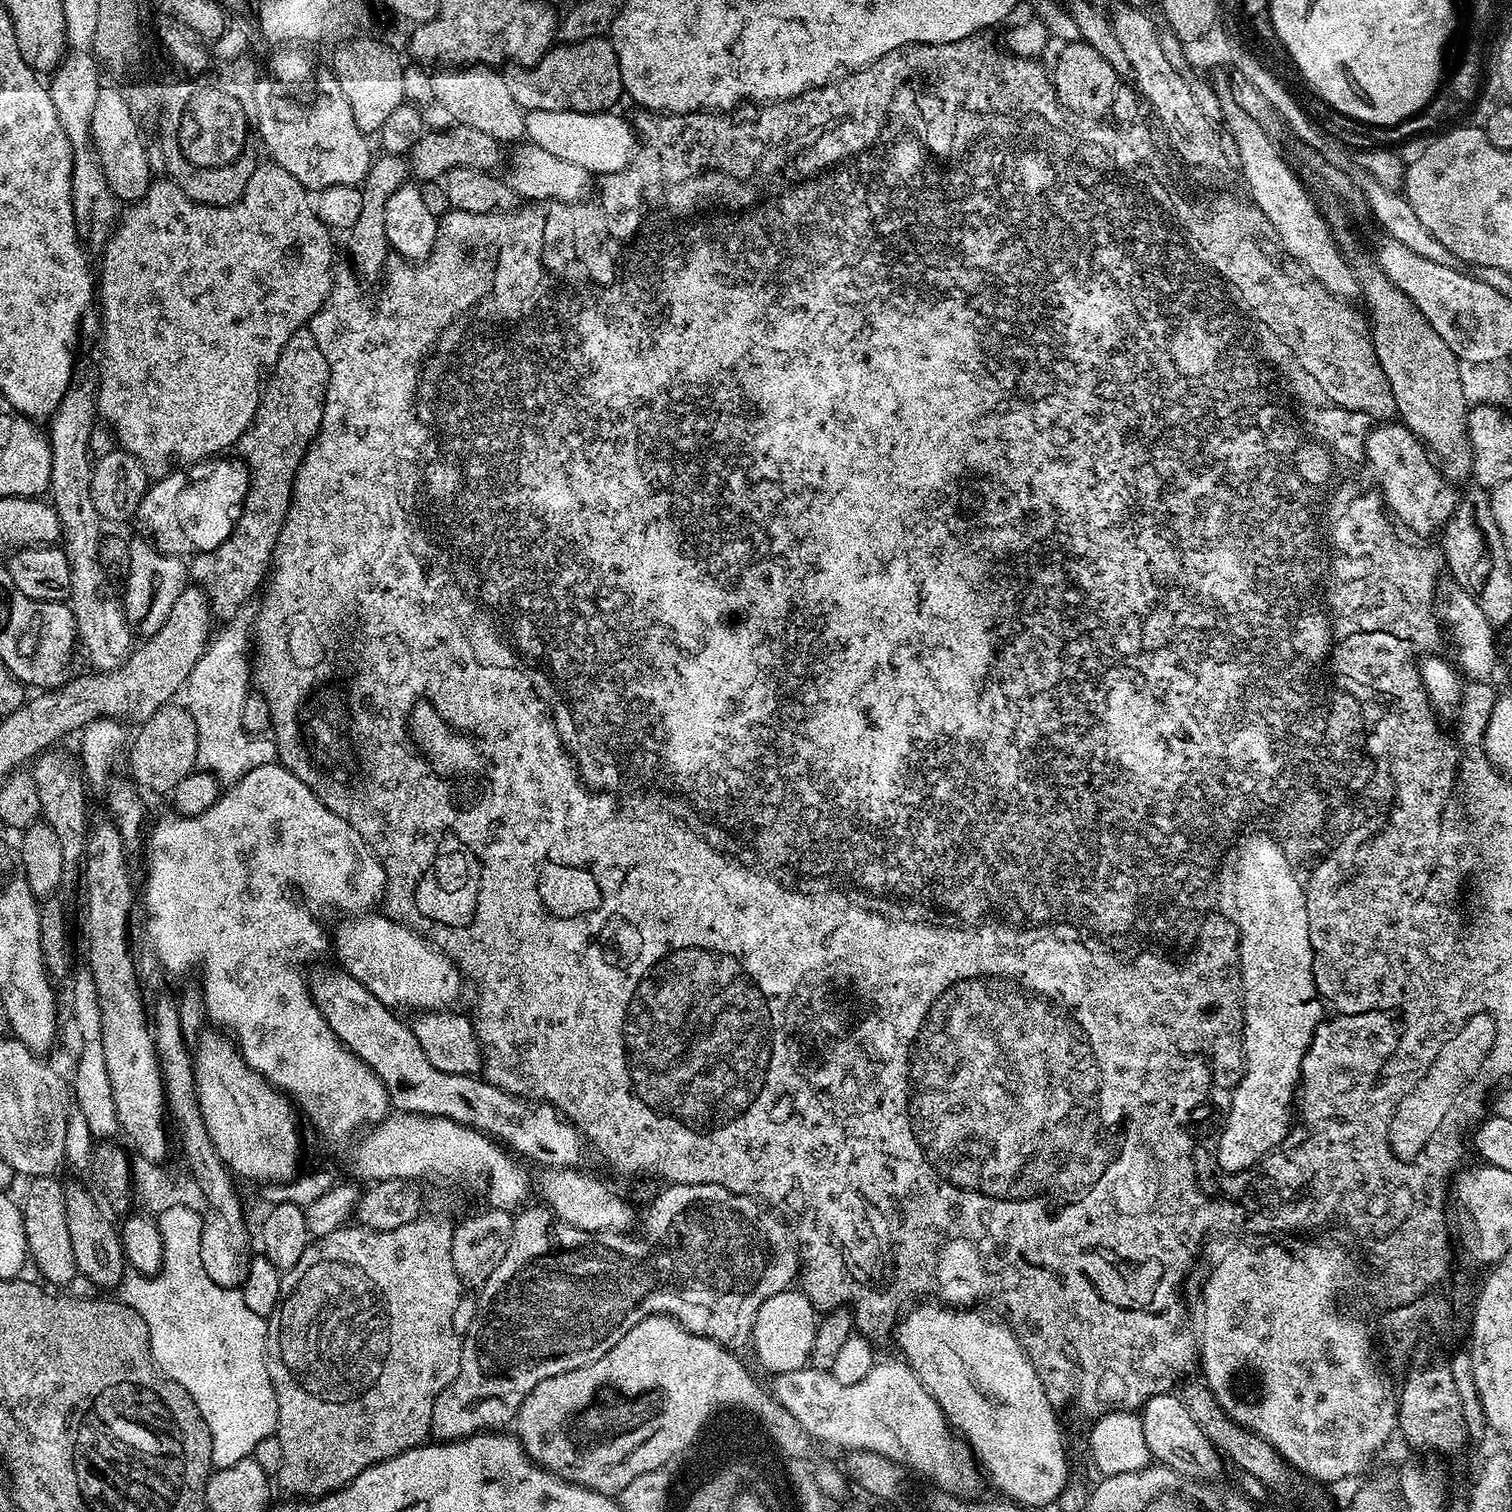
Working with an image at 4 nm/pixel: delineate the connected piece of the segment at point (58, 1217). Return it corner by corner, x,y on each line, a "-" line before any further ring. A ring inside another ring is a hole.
39,1176
31,1179
28,1193
22,1199
24,1209
24,1242
28,1246
31,1263
36,1263
40,1271
39,1279
45,1285
68,1284
77,1279
73,1247
70,1242
69,1227
66,1226
64,1209
64,1187
54,1176
-
48,1283
48,1284
47,1284

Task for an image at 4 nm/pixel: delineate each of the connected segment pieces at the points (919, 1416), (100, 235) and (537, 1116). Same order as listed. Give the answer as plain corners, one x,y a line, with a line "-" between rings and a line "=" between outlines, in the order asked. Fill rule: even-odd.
896,1360
873,1363
870,1374
862,1382
854,1382
854,1386
842,1386
831,1372
820,1372
811,1366
781,1372
773,1379
776,1381
770,1392
815,1441
837,1444
841,1450
877,1452
907,1465
913,1473
921,1472
942,1492
961,1498
975,1497
980,1480
982,1484
982,1472
968,1441
957,1435
912,1368
=
73,50
65,52
59,68
51,73
50,91
54,96
54,110
58,110
58,122
62,122
62,130
66,130
72,143
72,201
76,215
76,231
89,249
100,250
112,236
112,229
116,227
122,215
122,204
108,184
104,166
92,141
92,115
94,102
98,100
102,87
102,68
95,53
90,56
88,54
-
71,88
76,91
80,100
63,100
63,92
68,92
=
320,968
316,975
308,976
308,985
312,991
312,997
320,1008
320,1013
326,1018
326,1022
334,1030
339,1040
351,1050
360,1060
364,1060
374,1070
376,1077
384,1084
388,1091
388,1099
393,1109
401,1112
417,1112
423,1116
449,1116
454,1122
465,1124
473,1128
475,1132
483,1132
485,1136
491,1136
501,1145
507,1146
513,1153
521,1152
528,1160
533,1160
539,1166
550,1168
575,1168
584,1156
585,1141
579,1130
574,1127
571,1120
565,1118
559,1108
552,1104
525,1100
523,1096
511,1096
503,1092
498,1086
481,1078
479,1075
464,1075
444,1073
430,1064
426,1051
418,1042
415,1031
407,1028
399,1020
397,1013
386,1007
362,982
358,982
353,976
343,970

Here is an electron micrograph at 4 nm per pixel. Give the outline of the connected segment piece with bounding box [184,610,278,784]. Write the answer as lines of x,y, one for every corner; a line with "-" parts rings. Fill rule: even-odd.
240,611
238,615
231,617
221,631
209,641
208,649
191,672
184,690
186,694
185,707
198,726
198,754
196,765
204,772
211,772
216,779
230,784
241,780
250,770
260,766
270,765
277,761
277,748
273,739
266,736
252,735
248,733
242,724
242,710
248,698
251,687
251,650
252,633
254,630
254,618
247,611

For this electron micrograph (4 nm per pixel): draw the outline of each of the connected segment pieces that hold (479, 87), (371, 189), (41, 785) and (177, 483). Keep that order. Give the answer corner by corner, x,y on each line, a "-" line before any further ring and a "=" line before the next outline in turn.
482,64
456,66
451,70
440,71
444,72
438,73
432,80
432,92
437,102
453,116
455,123
482,130
504,146
509,146
514,140
520,142
525,139
526,113
518,106
518,102
514,102
503,71
=
384,152
375,157
372,169
368,172
368,178
360,188
362,212
352,228
347,229
346,236
348,236
348,252
352,255
353,262
368,276
374,275
375,272
385,271
384,263
388,260
388,254
390,255
386,236
386,202
396,190
409,183
409,180
409,157
404,154
=
45,750
36,757
30,768
30,775
41,802
40,816
42,820
53,828
58,836
58,843
62,848
61,885
66,889
77,887
82,876
82,861
88,851
88,830
90,815
88,816
88,800
84,797
86,780
82,775
82,768
75,759
72,760
64,752
=
205,458
187,470
173,470
159,477
144,493
134,515
145,537
161,552
181,558
213,552
238,522
248,493
248,470
239,459

